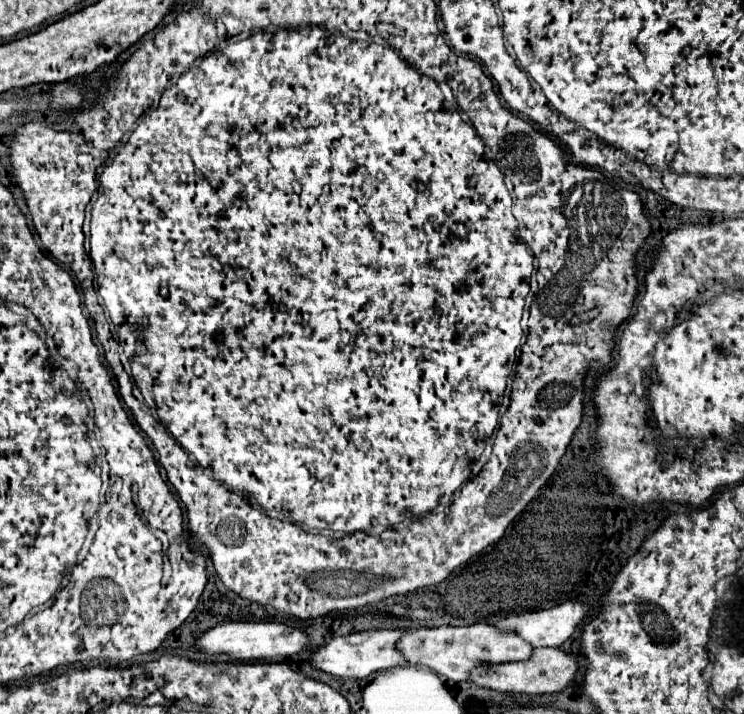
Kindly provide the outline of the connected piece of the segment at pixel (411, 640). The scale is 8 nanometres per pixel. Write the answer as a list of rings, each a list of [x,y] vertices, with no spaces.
[[[474,623],[466,627],[436,627],[408,631],[400,641],[398,649],[404,653],[408,663],[424,665],[444,675],[448,681],[468,681],[470,671],[484,663],[510,663],[526,661],[534,653],[534,647],[526,643],[516,631],[498,631],[488,623]]]

